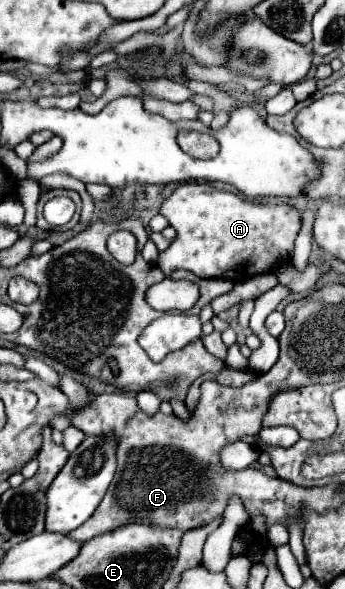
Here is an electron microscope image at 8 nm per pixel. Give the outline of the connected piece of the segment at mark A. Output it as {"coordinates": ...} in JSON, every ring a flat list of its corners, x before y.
{"coordinates":[[201,182,181,184,163,202,161,214,177,230,175,242,159,252,157,258,157,266,167,276,175,270,189,270,199,278,227,278,231,282,241,282,289,260,293,242,299,234,299,212,295,208,287,204,253,204,237,194]]}

